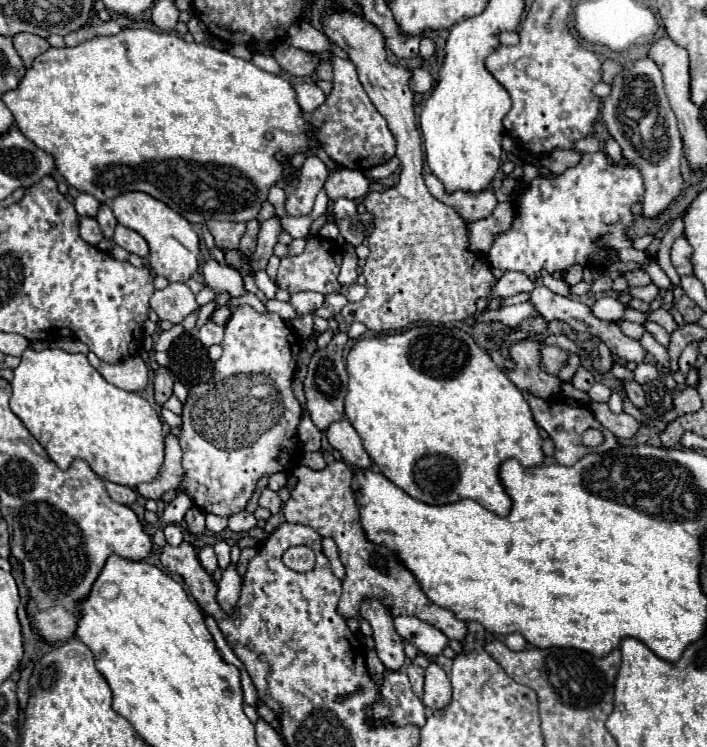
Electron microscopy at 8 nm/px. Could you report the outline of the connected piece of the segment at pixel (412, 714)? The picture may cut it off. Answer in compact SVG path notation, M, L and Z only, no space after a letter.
M386 671L380 695L380 701L368 711L368 717L390 719L394 725L422 727L426 723L426 707L414 695L406 673Z

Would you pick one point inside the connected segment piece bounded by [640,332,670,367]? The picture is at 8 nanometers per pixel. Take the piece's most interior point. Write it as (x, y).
(660, 353)

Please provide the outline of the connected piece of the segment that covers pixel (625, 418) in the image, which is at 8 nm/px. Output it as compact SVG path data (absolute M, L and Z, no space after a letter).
M590 401L588 403L588 409L592 411L594 419L602 423L602 427L606 427L608 431L612 431L618 439L630 439L638 433L640 429L640 423L630 417L628 413L622 413L622 415L614 415L606 403L594 403Z

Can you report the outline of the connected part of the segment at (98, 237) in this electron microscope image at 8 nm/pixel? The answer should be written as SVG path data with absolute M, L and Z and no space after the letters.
M80 217L80 237L90 245L98 245L104 239L100 225L94 217Z

